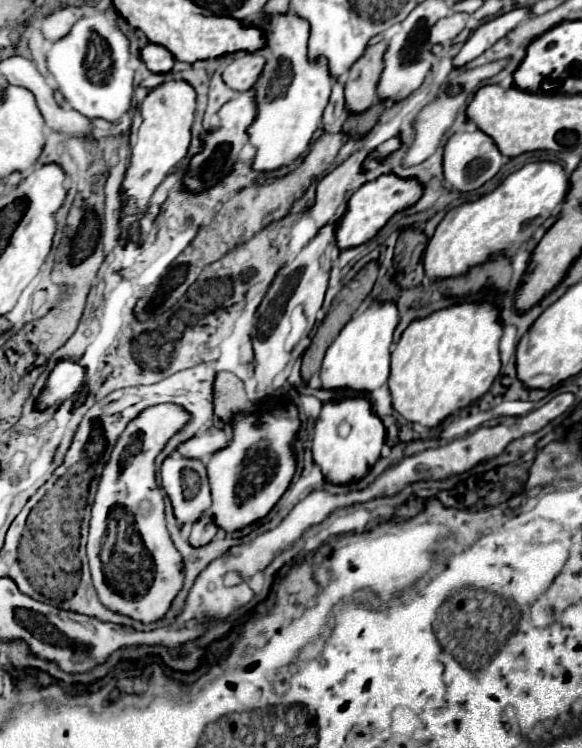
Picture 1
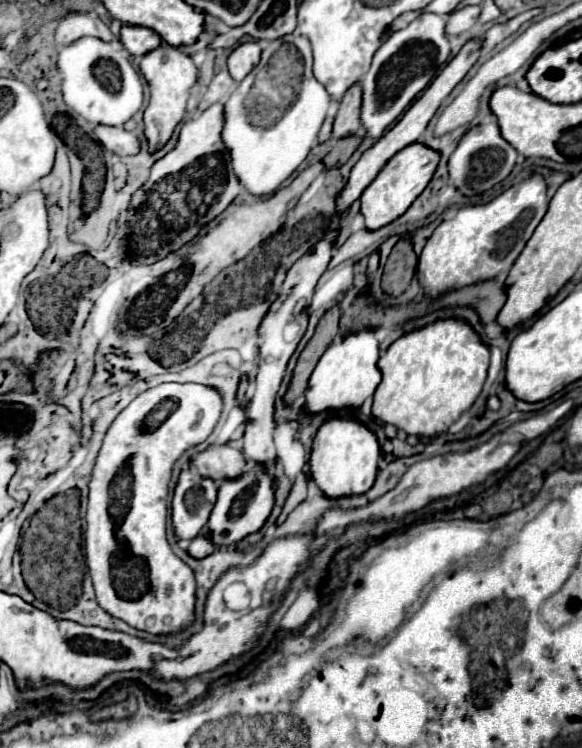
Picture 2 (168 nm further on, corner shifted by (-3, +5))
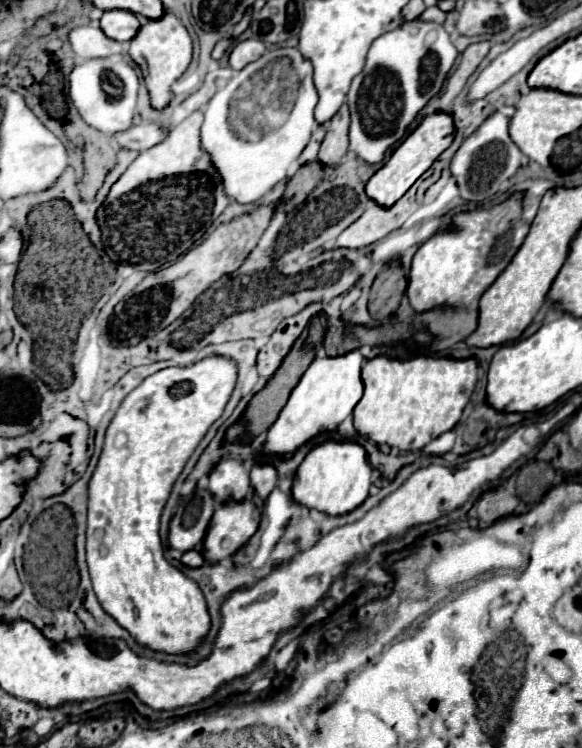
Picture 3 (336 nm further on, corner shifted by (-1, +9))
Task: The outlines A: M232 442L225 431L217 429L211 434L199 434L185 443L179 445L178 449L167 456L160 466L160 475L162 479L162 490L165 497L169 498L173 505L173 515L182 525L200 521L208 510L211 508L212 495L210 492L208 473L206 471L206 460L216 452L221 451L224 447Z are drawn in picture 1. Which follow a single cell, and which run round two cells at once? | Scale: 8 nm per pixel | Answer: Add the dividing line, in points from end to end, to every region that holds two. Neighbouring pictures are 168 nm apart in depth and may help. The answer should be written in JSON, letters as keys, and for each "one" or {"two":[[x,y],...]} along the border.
{"A":{"two":[[176,451],[187,458],[197,458],[204,463]]}}

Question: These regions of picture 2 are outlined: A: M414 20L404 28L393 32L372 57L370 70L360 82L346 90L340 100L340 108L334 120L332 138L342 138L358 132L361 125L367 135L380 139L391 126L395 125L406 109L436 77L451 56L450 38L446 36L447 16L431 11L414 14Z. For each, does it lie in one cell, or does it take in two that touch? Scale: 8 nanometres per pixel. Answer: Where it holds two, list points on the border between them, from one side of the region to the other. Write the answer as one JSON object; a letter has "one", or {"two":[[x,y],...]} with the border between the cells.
{"A":{"two":[[360,82],[362,92],[360,121],[362,124]]}}

